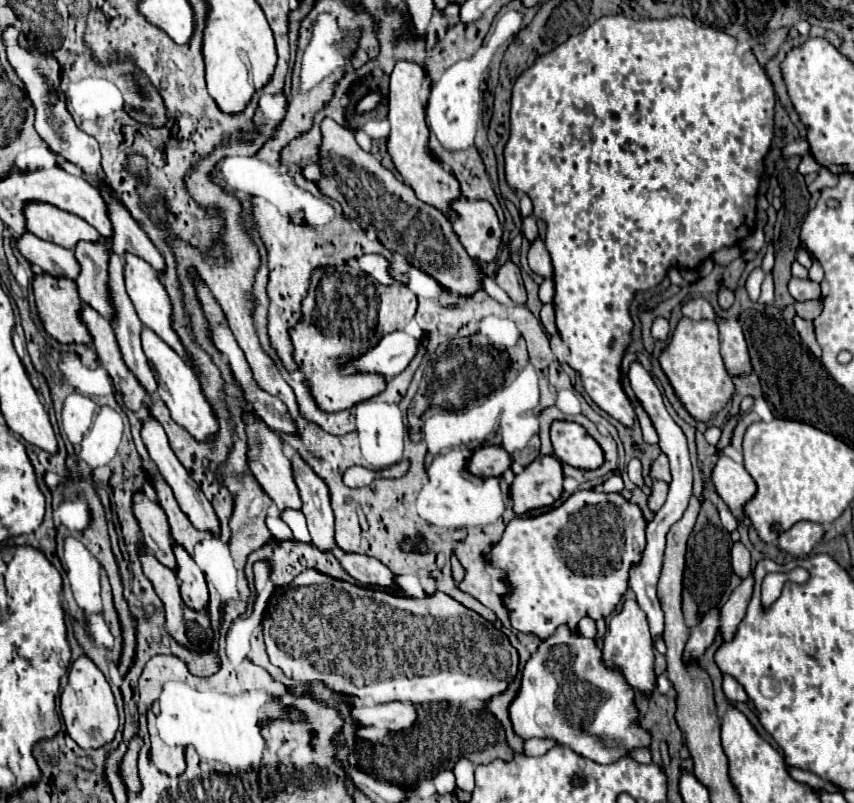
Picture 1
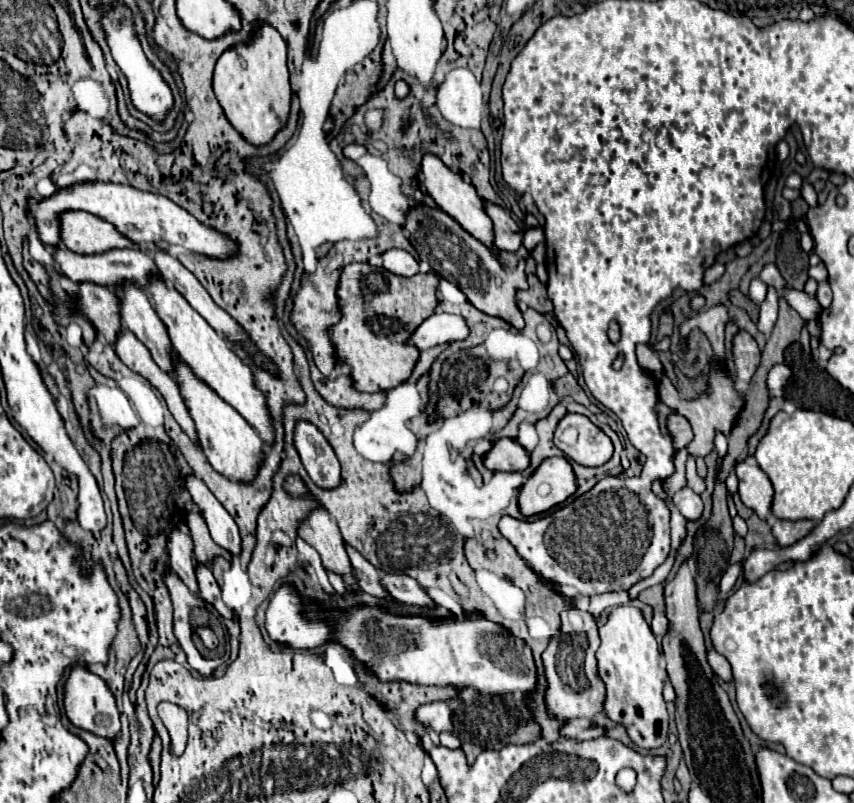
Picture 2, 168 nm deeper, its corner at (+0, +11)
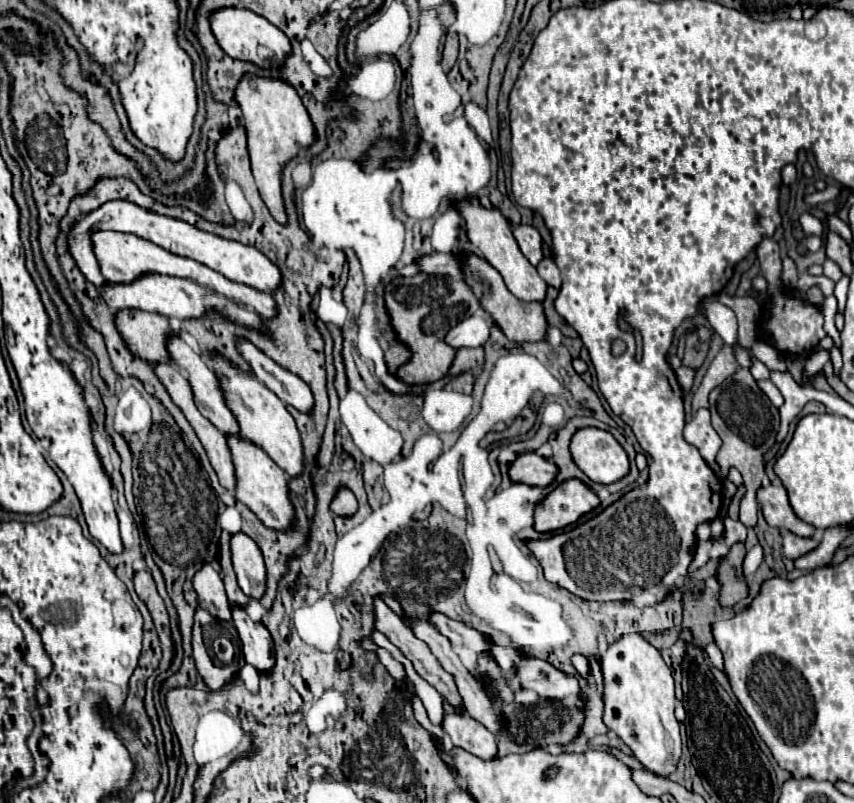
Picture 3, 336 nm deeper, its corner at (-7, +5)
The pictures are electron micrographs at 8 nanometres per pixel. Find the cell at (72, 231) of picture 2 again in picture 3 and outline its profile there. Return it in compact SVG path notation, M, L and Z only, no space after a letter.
M95 232L93 234L93 250L95 250L95 256L99 260L101 272L109 282L135 282L135 278L141 278L143 274L165 274L165 276L175 276L175 278L187 278L187 280L195 280L197 284L215 290L217 294L221 294L225 298L231 298L237 304L243 304L243 306L255 310L265 320L271 320L277 314L275 298L271 294L259 292L259 290L245 286L245 284L231 282L225 276L221 276L219 272L215 272L215 270L211 270L211 268L207 268L195 260L175 256L175 254L163 250L161 246L155 246L153 242L147 242L135 234Z

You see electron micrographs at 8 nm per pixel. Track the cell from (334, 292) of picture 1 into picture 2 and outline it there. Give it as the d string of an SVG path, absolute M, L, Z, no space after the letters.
M392 248L382 252L380 258L386 270L366 262L354 262L342 268L336 288L340 320L328 326L334 358L338 364L350 368L352 386L358 392L392 390L410 376L418 358L418 348L406 346L406 340L410 332L422 320L426 320L438 304L436 278L428 274L416 274L418 262L406 250Z

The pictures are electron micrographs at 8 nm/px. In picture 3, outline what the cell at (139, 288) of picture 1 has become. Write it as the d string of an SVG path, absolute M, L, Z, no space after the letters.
M215 356L213 366L217 370L221 388L227 396L227 406L237 416L243 436L249 442L253 442L255 446L259 446L291 478L297 478L303 472L303 466L305 466L305 462L303 462L303 444L301 444L295 420L287 412L285 404L271 390L267 390L267 386L263 386L255 376L243 374L233 364L229 364L223 356Z

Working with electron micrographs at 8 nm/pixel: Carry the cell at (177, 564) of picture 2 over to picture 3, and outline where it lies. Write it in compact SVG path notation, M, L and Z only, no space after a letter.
M205 564L193 578L193 586L195 592L199 594L199 600L203 604L203 608L219 618L219 620L231 620L231 604L227 600L227 594L223 590L223 580L219 578L219 574Z

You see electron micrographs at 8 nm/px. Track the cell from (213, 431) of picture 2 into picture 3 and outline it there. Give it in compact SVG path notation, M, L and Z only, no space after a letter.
M229 436L229 448L235 462L237 472L237 488L235 498L243 502L267 528L271 530L289 530L295 520L295 510L289 500L289 488L287 488L287 476L285 472L275 466L275 462L255 444L251 444L245 438Z

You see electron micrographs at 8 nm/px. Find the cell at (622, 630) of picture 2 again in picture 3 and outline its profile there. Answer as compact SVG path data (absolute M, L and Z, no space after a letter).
M625 634L621 640L609 646L603 656L603 698L605 698L605 714L603 722L607 728L615 730L615 734L631 748L633 756L655 776L669 778L677 770L677 762L681 758L681 736L679 722L675 718L675 686L669 666L663 662L657 648L653 648L641 634Z

